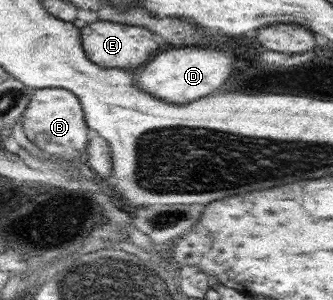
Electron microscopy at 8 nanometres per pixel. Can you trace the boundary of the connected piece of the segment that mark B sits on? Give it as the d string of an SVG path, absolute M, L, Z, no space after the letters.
M59 87L33 90L33 95L22 115L22 126L26 139L40 150L59 159L73 160L88 149L89 127L79 98L72 92Z

